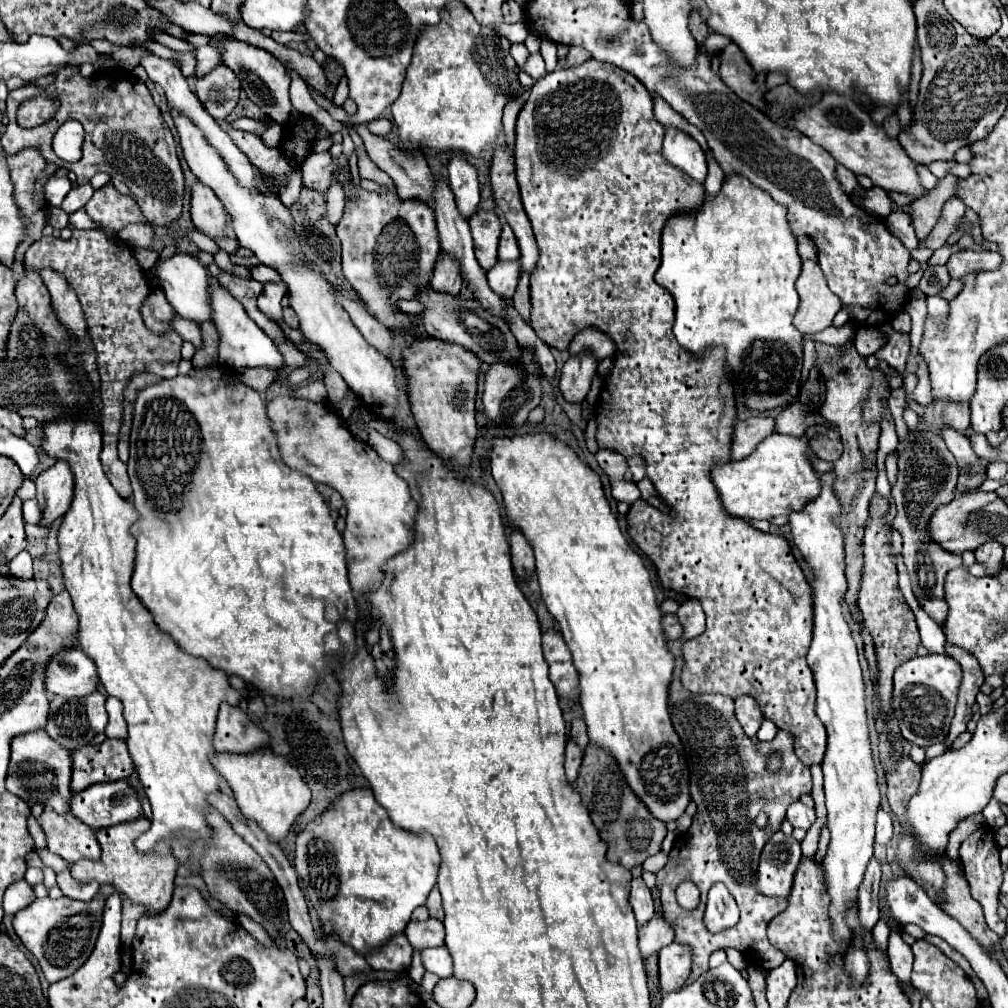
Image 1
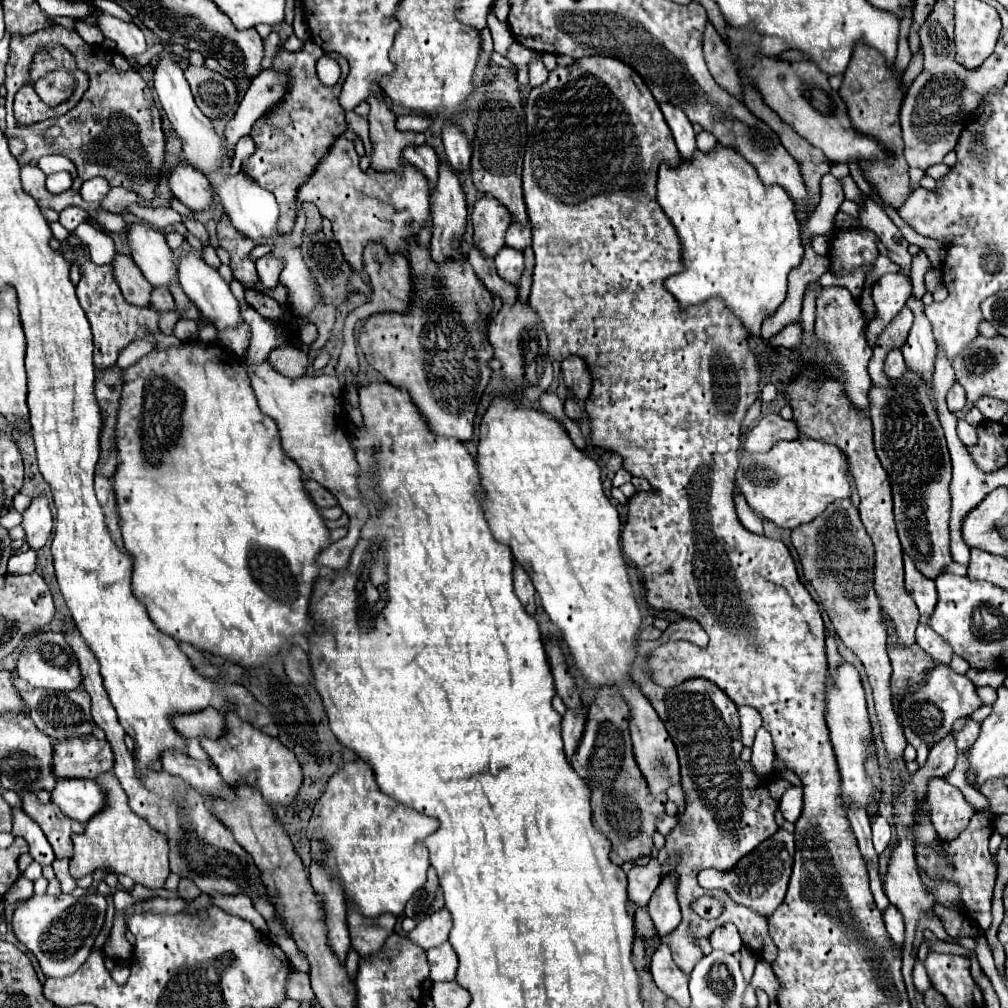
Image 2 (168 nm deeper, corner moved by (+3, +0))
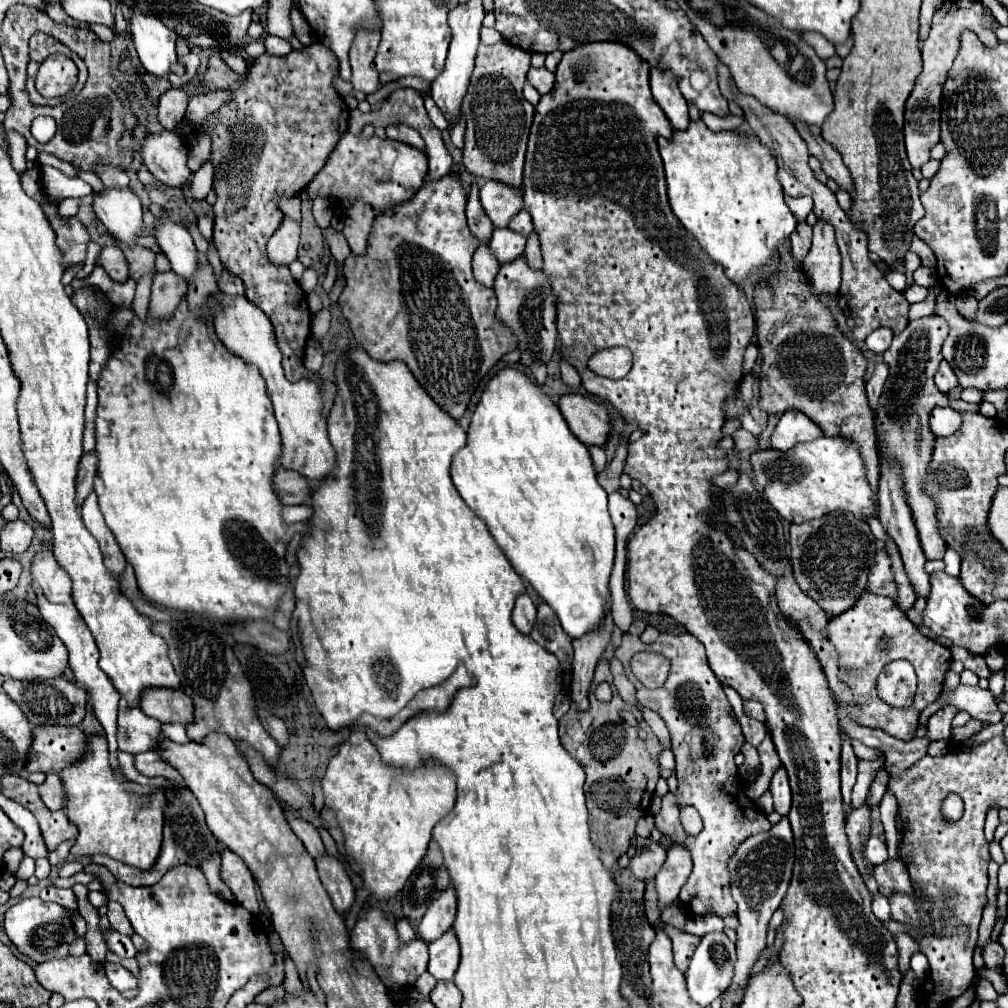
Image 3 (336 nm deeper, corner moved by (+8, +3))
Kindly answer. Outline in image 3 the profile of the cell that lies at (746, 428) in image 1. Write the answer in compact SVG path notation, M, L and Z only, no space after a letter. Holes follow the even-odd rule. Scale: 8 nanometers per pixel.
M786 412L780 416L778 426L774 428L770 436L770 448L774 450L788 450L792 444L798 442L810 442L820 438L822 432L800 412Z

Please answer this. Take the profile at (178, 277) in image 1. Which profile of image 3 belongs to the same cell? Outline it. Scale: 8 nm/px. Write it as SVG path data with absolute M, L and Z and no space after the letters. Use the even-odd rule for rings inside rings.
M106 188L100 194L94 194L94 212L116 242L132 248L136 246L144 224L142 224L142 206L138 196L126 190Z

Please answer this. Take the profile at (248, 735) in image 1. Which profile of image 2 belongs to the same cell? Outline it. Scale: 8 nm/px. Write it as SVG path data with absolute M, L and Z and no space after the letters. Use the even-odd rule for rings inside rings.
M201 709L189 715L173 715L173 727L183 737L209 737L215 739L225 733L225 717L217 709Z

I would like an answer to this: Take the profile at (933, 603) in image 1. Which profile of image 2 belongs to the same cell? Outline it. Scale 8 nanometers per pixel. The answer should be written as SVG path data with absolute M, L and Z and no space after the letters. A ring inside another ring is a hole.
M909 555L903 557L905 561L905 587L907 593L915 599L919 613L925 617L931 617L935 603L937 603L937 589L935 589L935 581L925 579L925 575L919 575L913 559L909 559Z

